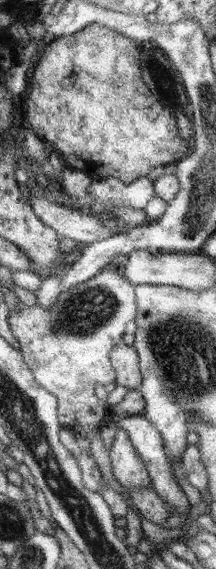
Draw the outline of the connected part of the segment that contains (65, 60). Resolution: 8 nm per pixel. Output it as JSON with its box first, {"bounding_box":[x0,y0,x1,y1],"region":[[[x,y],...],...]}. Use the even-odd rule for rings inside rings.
{"bounding_box":[25,24,191,183],"region":[[[89,24],[74,34],[55,37],[44,48],[30,82],[25,108],[30,131],[52,145],[65,166],[82,170],[90,178],[114,177],[131,183],[144,178],[152,169],[182,160],[191,150],[191,140],[180,136],[177,119],[164,108],[142,80],[140,41],[118,34],[102,24]]]}

